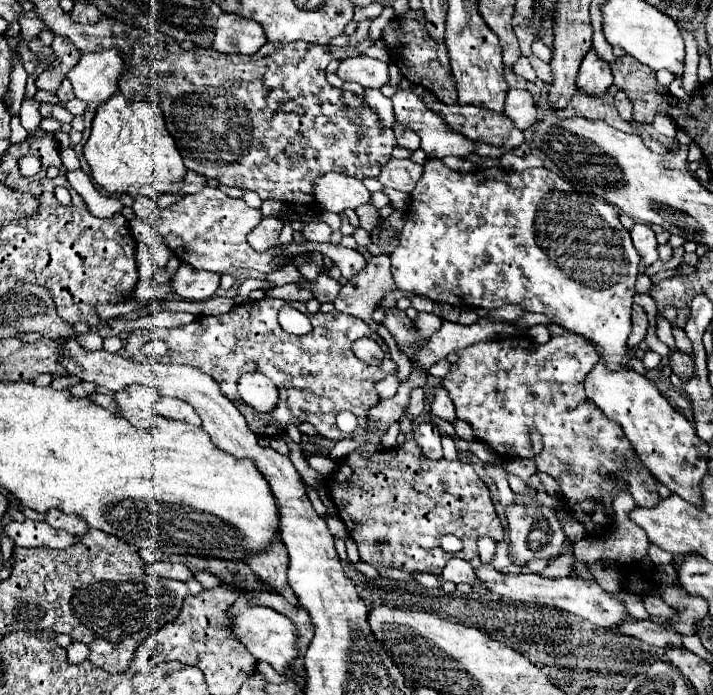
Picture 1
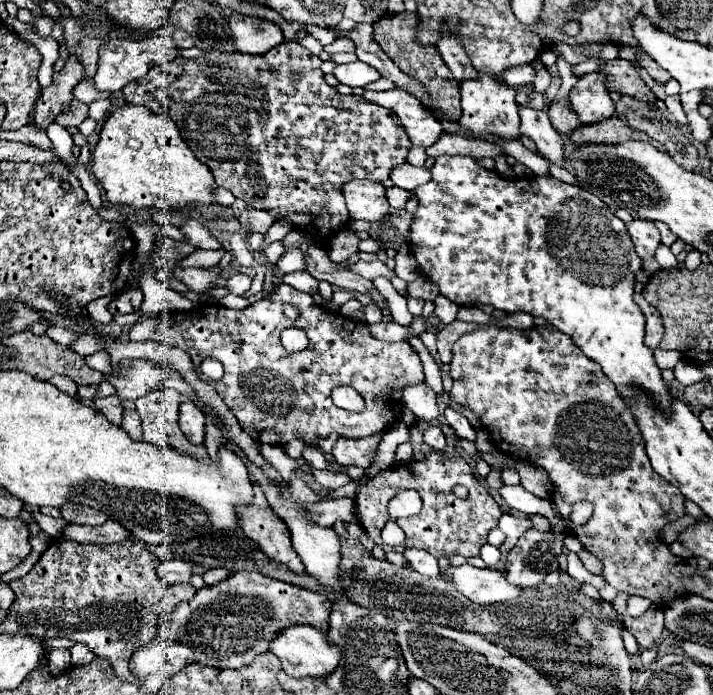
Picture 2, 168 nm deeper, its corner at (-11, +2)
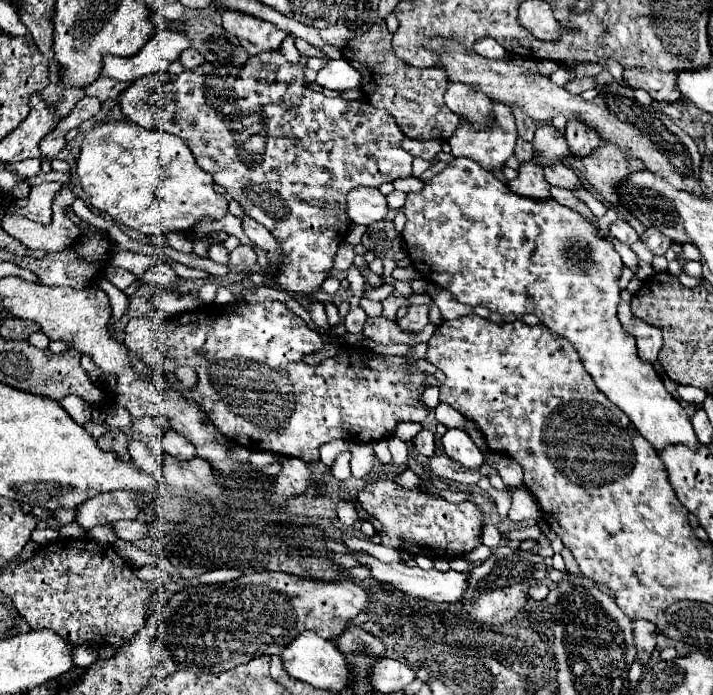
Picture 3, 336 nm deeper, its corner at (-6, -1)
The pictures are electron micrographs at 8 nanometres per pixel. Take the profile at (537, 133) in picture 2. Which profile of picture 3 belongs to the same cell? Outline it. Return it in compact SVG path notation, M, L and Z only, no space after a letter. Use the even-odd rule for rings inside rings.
M555 163L555 167L547 167L545 179L547 179L553 187L561 187L561 189L571 189L571 191L575 191L575 189L583 187L581 177L579 177L573 169L569 169L567 165L563 165L563 163Z

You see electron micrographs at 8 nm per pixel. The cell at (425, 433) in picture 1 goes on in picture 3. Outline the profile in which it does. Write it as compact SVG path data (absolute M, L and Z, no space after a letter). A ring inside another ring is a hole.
M421 429L415 439L413 439L413 449L419 453L419 455L425 455L425 457L431 457L435 455L435 443L433 443L433 433L429 429Z

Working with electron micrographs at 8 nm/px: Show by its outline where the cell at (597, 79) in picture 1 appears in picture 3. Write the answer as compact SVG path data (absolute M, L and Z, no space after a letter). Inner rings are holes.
M567 123L565 139L567 139L571 155L581 159L591 155L595 147L601 145L601 139L593 131L587 131L587 127L581 127L581 123Z

